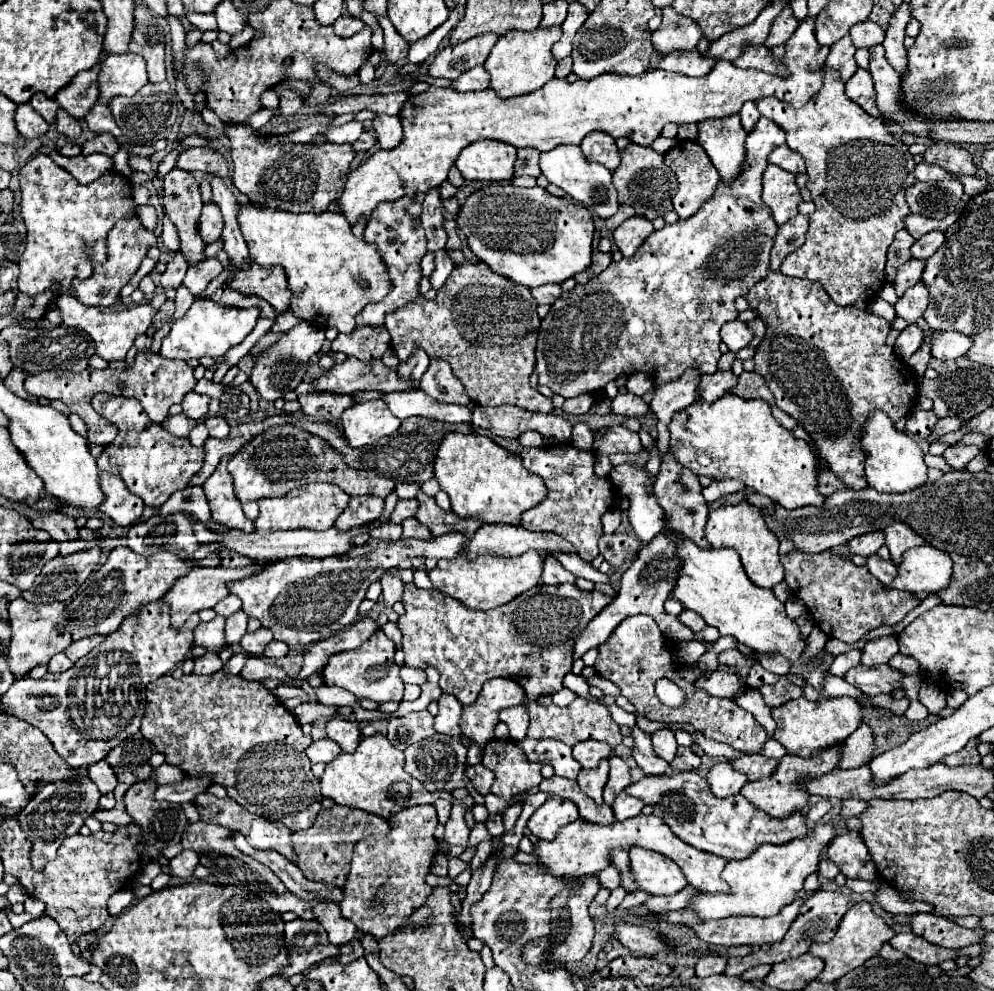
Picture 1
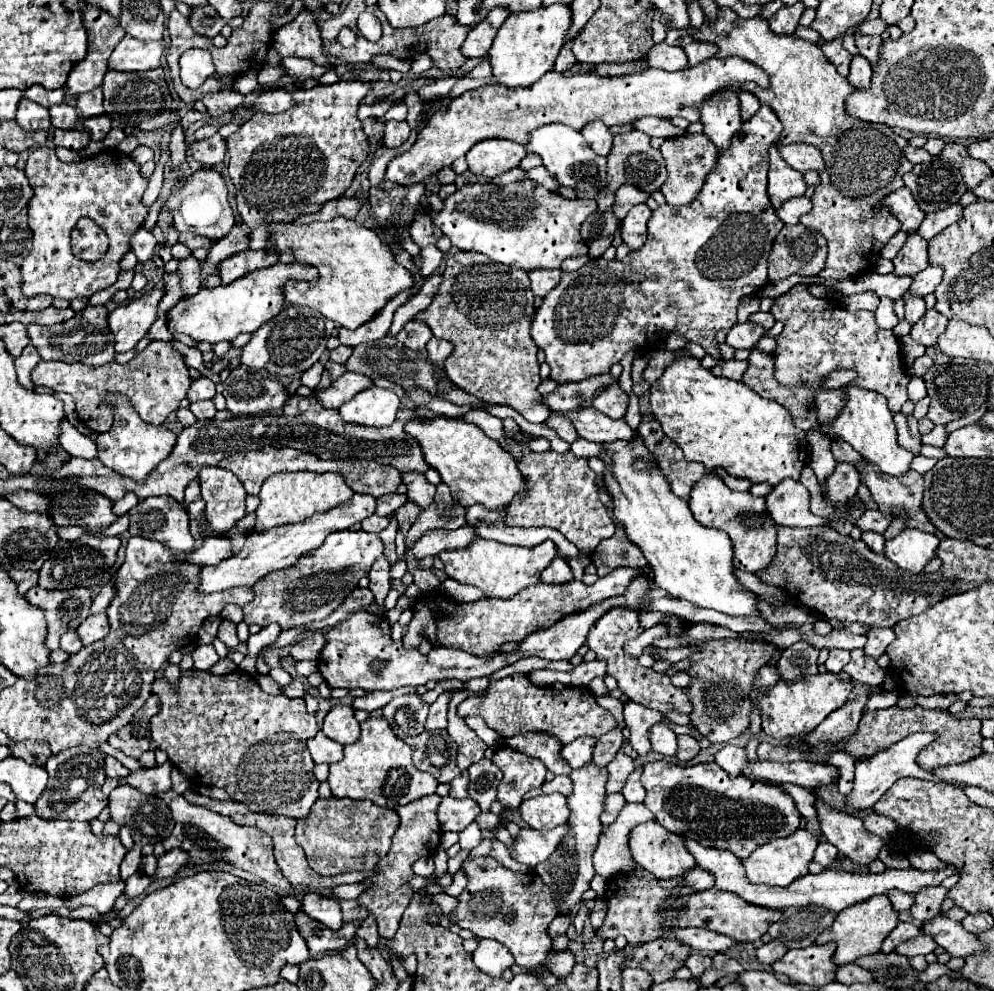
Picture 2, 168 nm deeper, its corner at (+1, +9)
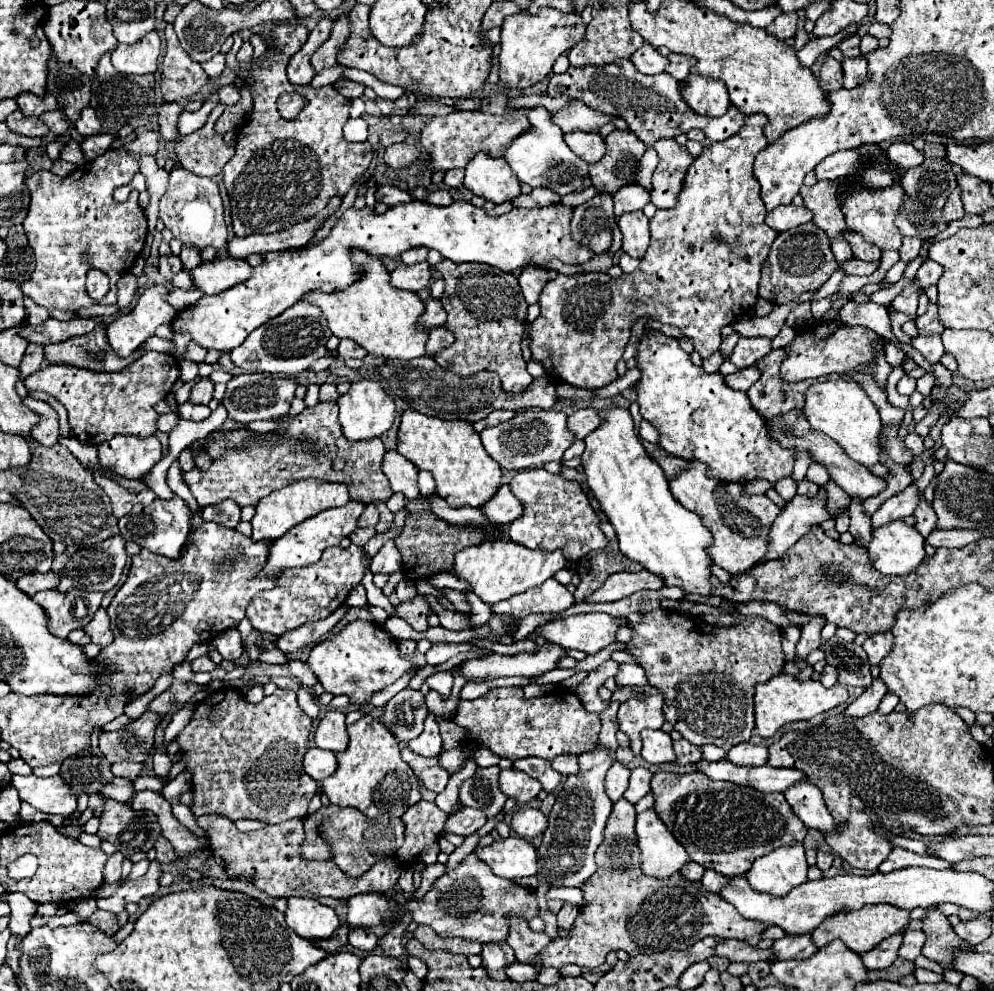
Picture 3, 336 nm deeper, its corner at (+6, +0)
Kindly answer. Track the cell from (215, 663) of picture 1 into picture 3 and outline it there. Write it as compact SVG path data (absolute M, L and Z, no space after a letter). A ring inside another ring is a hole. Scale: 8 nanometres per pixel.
M200 656L190 666L194 672L212 672L216 668L216 664L210 660L210 656Z

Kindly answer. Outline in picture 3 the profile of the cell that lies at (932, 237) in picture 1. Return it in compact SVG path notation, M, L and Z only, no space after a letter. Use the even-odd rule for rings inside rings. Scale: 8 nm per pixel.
M956 186L954 190L952 190L952 194L948 196L948 202L944 204L944 216L948 218L948 222L950 220L958 220L958 218L962 218L966 212L964 212L964 208L962 208L962 198L960 198L960 194L962 194L962 190L960 190L960 186Z

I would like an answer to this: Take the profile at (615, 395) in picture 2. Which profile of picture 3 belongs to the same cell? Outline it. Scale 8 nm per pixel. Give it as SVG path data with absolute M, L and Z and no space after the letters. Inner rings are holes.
M584 408L584 410L578 410L572 416L568 416L568 430L580 440L584 440L600 424L602 422L598 418L598 410L592 410L592 408Z

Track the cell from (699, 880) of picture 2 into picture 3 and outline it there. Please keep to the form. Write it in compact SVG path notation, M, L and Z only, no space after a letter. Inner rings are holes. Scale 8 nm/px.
M706 870L704 878L702 878L702 886L710 892L720 892L726 884L730 882L730 878L724 878L720 874L714 874L714 870Z

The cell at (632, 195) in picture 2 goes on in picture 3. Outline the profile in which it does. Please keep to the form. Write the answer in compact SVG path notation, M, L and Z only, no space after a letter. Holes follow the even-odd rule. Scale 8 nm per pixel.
M640 184L624 186L614 194L614 214L622 216L624 212L642 210L650 202L650 192Z

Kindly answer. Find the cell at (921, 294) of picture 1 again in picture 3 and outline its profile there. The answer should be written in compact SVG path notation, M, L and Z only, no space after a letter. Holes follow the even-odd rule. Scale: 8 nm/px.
M926 260L922 266L920 266L920 270L918 270L918 282L920 282L920 286L922 288L928 288L928 286L932 286L932 284L936 284L938 282L938 278L942 276L942 266L938 264L938 262L934 262L934 260Z

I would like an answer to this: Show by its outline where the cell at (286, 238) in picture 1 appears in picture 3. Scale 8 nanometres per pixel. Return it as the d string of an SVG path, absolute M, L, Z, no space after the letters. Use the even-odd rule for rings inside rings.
M352 250L352 258L356 266L366 268L358 282L332 294L306 294L304 300L322 308L322 314L328 320L328 328L336 338L350 338L366 348L372 356L384 356L388 362L426 356L428 330L424 330L418 322L426 308L418 294L408 290L394 290L390 286L390 274L378 258L368 258L368 254L362 254L360 250Z

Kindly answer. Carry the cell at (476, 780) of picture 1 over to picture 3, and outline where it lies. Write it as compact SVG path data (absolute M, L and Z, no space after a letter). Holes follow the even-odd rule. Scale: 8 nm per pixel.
M498 766L478 768L474 776L466 778L460 784L460 802L464 806L482 810L488 818L496 816L508 800L498 786L498 774L500 774Z

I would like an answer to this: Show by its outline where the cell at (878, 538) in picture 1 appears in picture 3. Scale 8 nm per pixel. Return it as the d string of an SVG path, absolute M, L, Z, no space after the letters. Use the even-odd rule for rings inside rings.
M910 484L910 488L902 490L900 494L888 498L874 514L872 514L872 526L884 526L892 520L902 520L906 516L912 516L916 506L920 502L920 490L916 484Z

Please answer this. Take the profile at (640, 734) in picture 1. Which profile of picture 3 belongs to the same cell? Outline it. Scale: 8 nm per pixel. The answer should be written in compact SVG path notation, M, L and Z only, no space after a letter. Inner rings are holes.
M662 694L654 696L634 696L628 702L620 704L618 710L618 726L630 738L630 748L638 756L642 750L640 732L644 728L662 728Z

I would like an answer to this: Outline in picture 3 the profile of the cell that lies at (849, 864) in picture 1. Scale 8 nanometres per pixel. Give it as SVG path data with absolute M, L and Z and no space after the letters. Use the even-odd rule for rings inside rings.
M808 780L798 782L790 786L790 790L784 792L788 804L792 806L794 814L808 826L818 828L820 832L830 832L834 820L830 818L830 812L822 800L822 792L818 786L810 784Z

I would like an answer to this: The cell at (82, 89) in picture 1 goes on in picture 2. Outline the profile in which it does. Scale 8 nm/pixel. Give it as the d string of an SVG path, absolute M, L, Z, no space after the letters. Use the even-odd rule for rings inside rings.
M89 5L87 11L83 11L83 23L87 25L89 51L87 61L79 61L79 65L75 65L75 69L71 69L69 73L67 89L73 95L93 91L101 85L109 69L107 59L125 35L119 21L111 21L107 13L99 13L99 9L95 9L93 5Z

